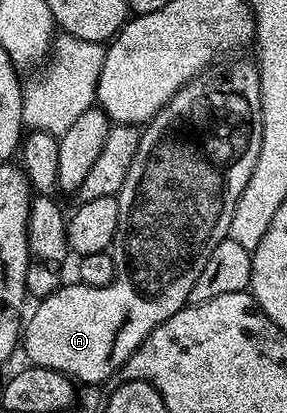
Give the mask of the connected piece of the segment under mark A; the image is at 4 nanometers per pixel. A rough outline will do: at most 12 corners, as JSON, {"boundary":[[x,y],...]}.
{"boundary":[[260,71],[189,81],[116,195],[115,278],[30,365],[104,385],[189,304],[263,138]]}

